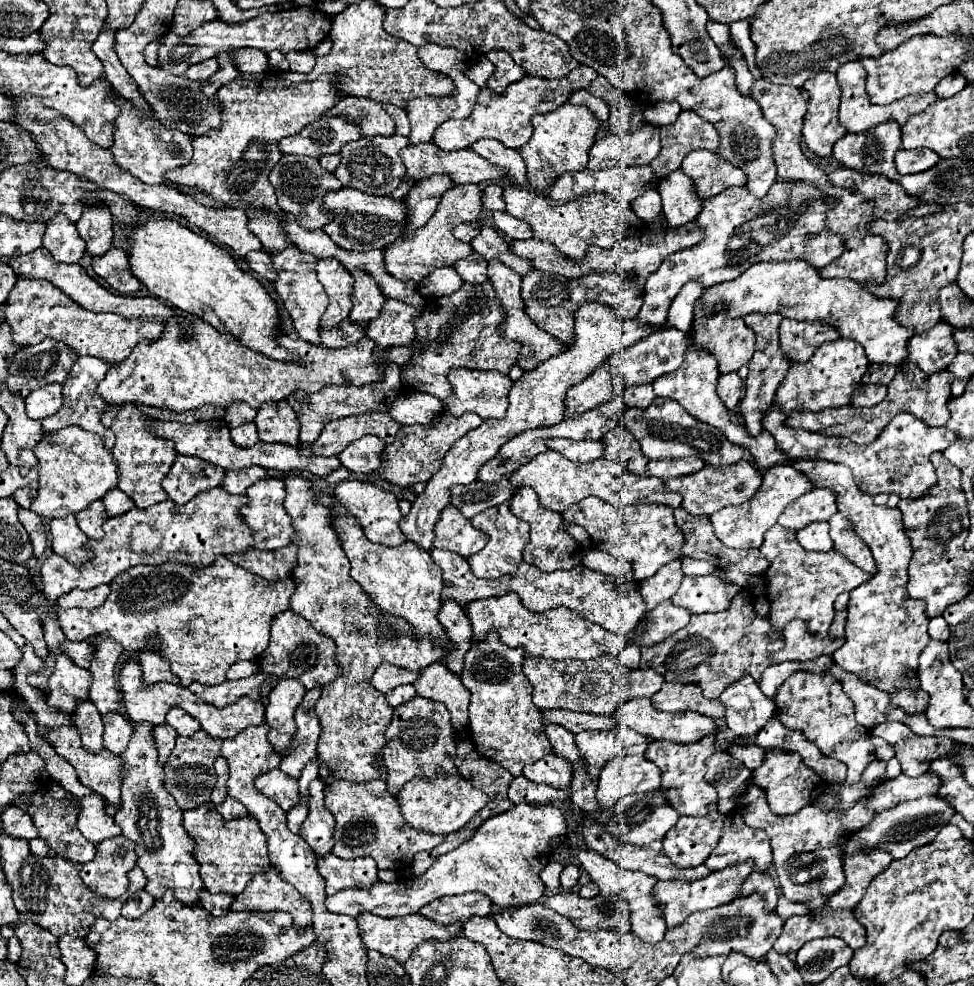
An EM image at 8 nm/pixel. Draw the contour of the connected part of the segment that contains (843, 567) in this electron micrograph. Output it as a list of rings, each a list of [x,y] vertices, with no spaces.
[[[774,525],[770,531],[766,531],[760,551],[772,563],[764,575],[768,583],[770,621],[776,629],[770,637],[778,637],[778,633],[782,633],[782,629],[790,619],[808,621],[808,629],[814,631],[816,637],[824,637],[834,619],[836,597],[844,591],[856,589],[858,585],[866,583],[872,577],[870,573],[862,571],[858,565],[848,561],[836,549],[830,549],[826,553],[814,553],[802,549],[796,541],[796,533],[782,525]]]

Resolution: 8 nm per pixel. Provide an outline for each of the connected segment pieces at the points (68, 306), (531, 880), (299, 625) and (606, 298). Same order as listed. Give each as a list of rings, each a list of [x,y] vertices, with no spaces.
[[[44,279],[16,281],[6,305],[6,323],[12,329],[14,343],[20,347],[30,347],[50,337],[54,341],[66,343],[78,355],[98,357],[112,367],[122,363],[130,355],[130,349],[134,349],[140,341],[156,341],[164,331],[164,327],[156,321],[124,319],[116,313],[90,313]]]
[[[522,803],[502,815],[486,819],[470,841],[438,857],[422,877],[400,879],[396,883],[376,883],[370,889],[340,891],[338,895],[328,897],[328,909],[334,913],[344,913],[348,917],[358,917],[366,911],[380,917],[404,917],[418,913],[420,907],[428,905],[438,897],[462,895],[468,891],[480,891],[494,905],[504,909],[536,903],[544,893],[540,871],[546,867],[552,855],[548,841],[564,835],[566,821],[558,807],[536,807]]]
[[[282,611],[278,617],[274,617],[272,623],[272,637],[266,653],[258,659],[260,669],[268,675],[276,675],[278,679],[296,679],[306,689],[312,689],[314,685],[324,687],[326,683],[334,681],[334,677],[340,675],[340,669],[334,661],[334,641],[322,633],[318,633],[310,621],[296,615],[294,611]]]
[[[532,271],[530,275],[522,277],[522,299],[526,305],[528,317],[546,333],[556,337],[562,347],[572,345],[574,341],[574,313],[580,305],[596,301],[602,305],[608,305],[614,309],[616,317],[620,321],[628,321],[638,315],[638,309],[642,305],[642,297],[638,297],[638,289],[630,285],[624,277],[618,277],[615,273],[590,273],[588,277],[580,277],[578,281],[570,281],[556,273],[544,273],[544,271]]]

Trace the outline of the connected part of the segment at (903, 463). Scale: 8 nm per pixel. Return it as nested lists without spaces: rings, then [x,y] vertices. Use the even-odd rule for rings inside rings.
[[[772,405],[770,411],[762,417],[762,427],[768,429],[782,453],[790,459],[806,459],[818,457],[834,463],[848,465],[854,471],[854,481],[866,495],[878,493],[896,493],[902,499],[918,499],[928,495],[930,487],[936,485],[934,465],[930,463],[930,455],[934,451],[944,451],[950,447],[958,435],[946,427],[928,427],[924,421],[910,413],[898,413],[880,434],[878,439],[870,445],[854,445],[846,437],[828,437],[822,433],[810,433],[806,429],[788,427],[784,425],[786,415],[780,411],[778,405]],[[896,447],[896,449],[892,449]]]

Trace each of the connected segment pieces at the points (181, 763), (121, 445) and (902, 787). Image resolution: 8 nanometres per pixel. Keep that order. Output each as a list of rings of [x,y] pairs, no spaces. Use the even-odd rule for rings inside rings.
[[[198,731],[190,737],[176,737],[176,747],[164,765],[166,771],[164,787],[176,799],[176,805],[182,811],[194,809],[210,801],[210,793],[216,785],[214,761],[220,757],[220,749],[222,749],[222,739],[214,739],[204,731]]]
[[[126,403],[122,405],[112,431],[116,435],[116,445],[112,449],[112,455],[118,463],[118,473],[120,473],[120,483],[118,489],[124,491],[134,503],[136,507],[150,507],[156,505],[166,497],[166,491],[162,489],[162,479],[166,477],[166,473],[170,471],[170,465],[174,463],[174,445],[170,445],[166,439],[154,437],[154,433],[150,433],[150,425],[146,423],[146,417],[134,403]]]
[[[924,773],[920,777],[906,777],[900,775],[896,779],[884,781],[880,787],[874,789],[872,797],[868,799],[868,807],[874,811],[892,809],[904,801],[912,801],[924,795],[938,793],[942,779],[936,773]]]

